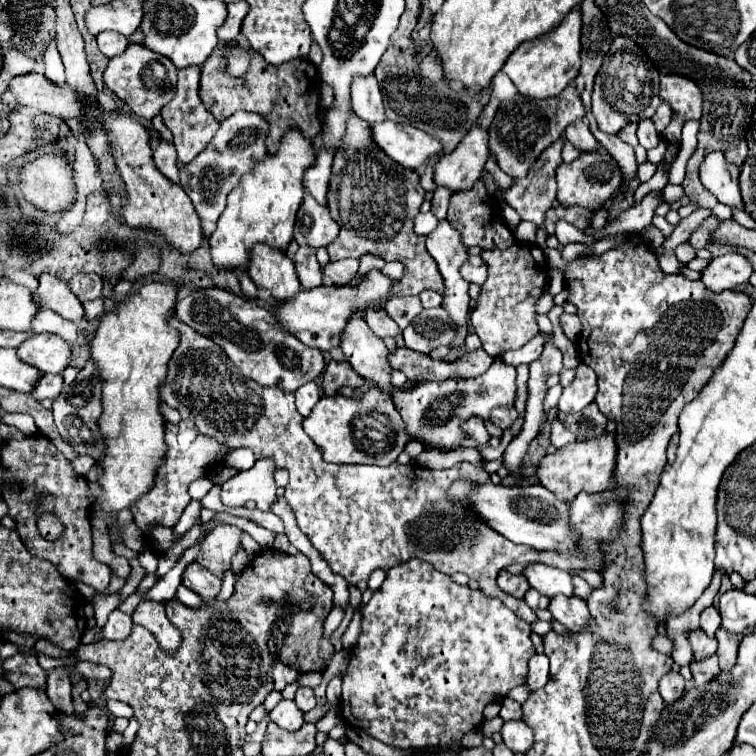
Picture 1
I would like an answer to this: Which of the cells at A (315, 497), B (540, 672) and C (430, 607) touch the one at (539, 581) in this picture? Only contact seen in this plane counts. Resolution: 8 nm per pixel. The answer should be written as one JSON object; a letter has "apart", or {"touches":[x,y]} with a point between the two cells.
{"A":{"touches":[550,565]},"B":"apart","C":"apart"}

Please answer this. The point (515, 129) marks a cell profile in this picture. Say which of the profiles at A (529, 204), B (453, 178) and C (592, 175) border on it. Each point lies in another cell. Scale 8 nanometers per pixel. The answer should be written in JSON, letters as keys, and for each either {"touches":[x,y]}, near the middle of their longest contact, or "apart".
{"A":{"touches":[538,158]},"B":{"touches":[488,142]},"C":"apart"}

